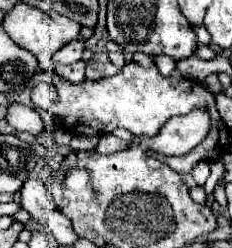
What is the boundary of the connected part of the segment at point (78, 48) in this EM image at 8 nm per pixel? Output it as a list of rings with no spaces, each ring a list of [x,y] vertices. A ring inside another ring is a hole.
[[[74,39],[72,43],[66,43],[66,47],[62,47],[62,51],[58,51],[56,63],[70,65],[74,61],[80,61],[82,53],[84,53],[84,41],[82,39]]]

